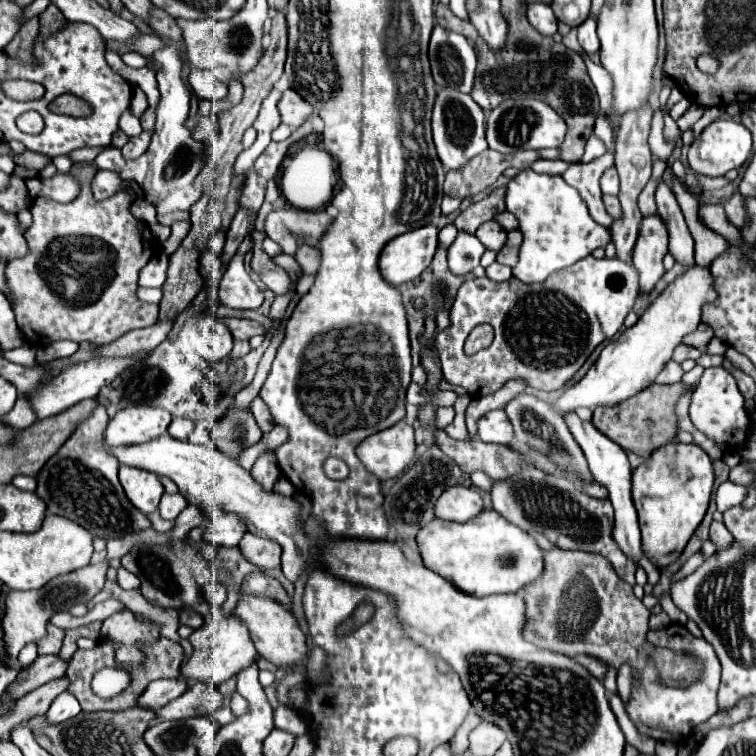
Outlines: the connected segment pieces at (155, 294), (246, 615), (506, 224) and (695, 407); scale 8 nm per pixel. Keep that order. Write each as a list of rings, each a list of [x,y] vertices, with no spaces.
[[[140,287],[138,289],[138,299],[140,301],[146,301],[146,303],[160,303],[160,299],[162,299],[162,291],[160,289],[144,289],[144,287]]]
[[[240,593],[238,605],[236,605],[234,611],[248,625],[260,657],[268,659],[270,663],[274,663],[278,667],[298,667],[298,665],[304,663],[304,659],[308,657],[306,635],[300,631],[294,615],[286,607],[282,607],[280,603],[276,603],[272,599],[252,597],[252,595],[242,595]]]
[[[504,211],[504,213],[500,213],[500,215],[496,215],[494,217],[496,221],[500,221],[500,225],[506,229],[506,231],[512,231],[512,229],[518,229],[518,219],[512,215],[512,213],[508,213],[508,211]]]
[[[710,367],[704,371],[702,379],[698,381],[698,389],[692,393],[690,409],[688,409],[692,425],[704,433],[708,439],[716,441],[716,445],[722,451],[734,451],[748,441],[748,431],[752,427],[752,419],[744,409],[744,397],[738,391],[736,379],[732,377],[730,371],[724,367]]]

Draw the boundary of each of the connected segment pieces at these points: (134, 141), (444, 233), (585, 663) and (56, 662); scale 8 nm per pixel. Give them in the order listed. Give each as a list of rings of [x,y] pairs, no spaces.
[[[142,131],[138,137],[132,137],[132,139],[122,147],[124,159],[136,159],[136,157],[140,157],[140,155],[148,149],[150,137],[152,137],[150,131]]]
[[[450,223],[450,225],[446,225],[446,227],[442,227],[440,229],[440,235],[438,235],[438,241],[440,241],[440,245],[446,249],[454,239],[456,239],[456,227],[454,227],[454,223]]]
[[[578,655],[578,657],[574,657],[582,667],[586,667],[588,669],[588,673],[592,675],[592,677],[596,677],[596,679],[604,679],[604,675],[606,675],[606,671],[608,671],[608,667],[604,665],[604,663],[600,663],[600,661],[596,661],[594,657],[588,657],[588,655]]]
[[[40,655],[30,667],[28,671],[20,673],[20,683],[14,683],[10,687],[10,695],[14,699],[20,699],[24,697],[28,691],[52,681],[52,679],[58,679],[64,675],[64,671],[68,669],[68,659],[62,659],[58,655]]]

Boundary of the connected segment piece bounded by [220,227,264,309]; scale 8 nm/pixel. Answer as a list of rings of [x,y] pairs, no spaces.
[[[250,227],[250,235],[240,245],[220,283],[220,301],[234,309],[258,309],[264,301],[264,291],[250,279],[240,259],[240,253],[252,249],[252,231],[254,227]]]

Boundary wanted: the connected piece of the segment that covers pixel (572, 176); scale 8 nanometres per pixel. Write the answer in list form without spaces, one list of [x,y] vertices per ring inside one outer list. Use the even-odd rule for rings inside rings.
[[[606,153],[590,163],[582,163],[582,165],[572,165],[570,169],[566,169],[562,173],[564,181],[568,185],[572,185],[574,189],[580,191],[580,197],[584,199],[592,219],[600,225],[610,227],[614,223],[614,219],[606,213],[604,203],[602,203],[602,191],[600,191],[600,177],[602,173],[614,165],[614,157],[612,153]]]

